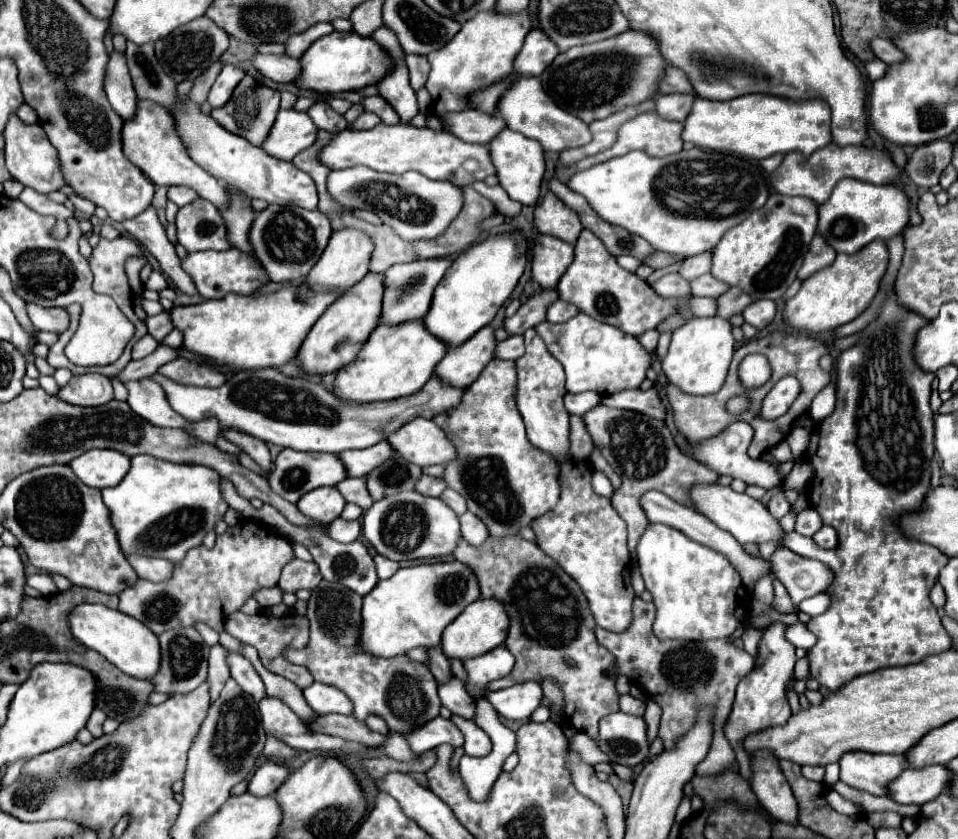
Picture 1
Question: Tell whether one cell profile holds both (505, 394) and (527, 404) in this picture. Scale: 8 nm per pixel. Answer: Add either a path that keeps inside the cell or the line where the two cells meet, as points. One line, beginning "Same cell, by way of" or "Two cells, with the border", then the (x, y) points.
Two cells, with the border (516, 362), (516, 404), (523, 418), (527, 437), (538, 450), (550, 455), (550, 458), (559, 465)

